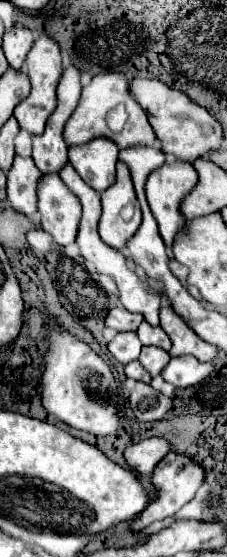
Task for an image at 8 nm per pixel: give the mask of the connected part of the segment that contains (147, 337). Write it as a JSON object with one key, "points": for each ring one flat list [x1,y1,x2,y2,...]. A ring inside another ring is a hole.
{"points":[[142,323,142,327,136,331,142,345,156,345,156,347,162,347,164,351,170,351,172,347,172,341,168,339,168,335,164,333,162,327,152,327,150,323]]}

